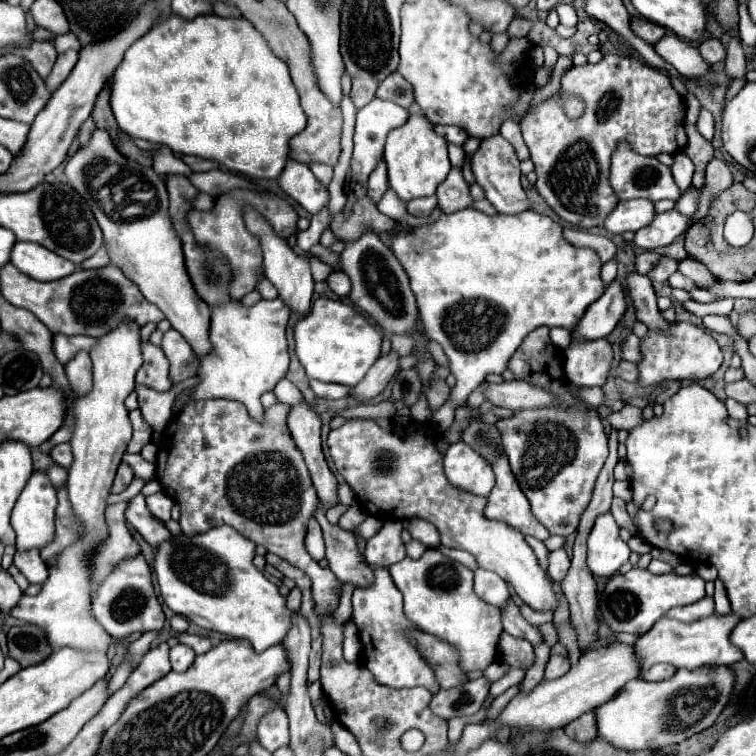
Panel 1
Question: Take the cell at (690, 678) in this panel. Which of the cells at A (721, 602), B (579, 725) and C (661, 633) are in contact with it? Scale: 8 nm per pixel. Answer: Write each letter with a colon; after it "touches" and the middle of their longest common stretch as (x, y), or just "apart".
A: apart
B: touches (595, 723)
C: touches (702, 665)

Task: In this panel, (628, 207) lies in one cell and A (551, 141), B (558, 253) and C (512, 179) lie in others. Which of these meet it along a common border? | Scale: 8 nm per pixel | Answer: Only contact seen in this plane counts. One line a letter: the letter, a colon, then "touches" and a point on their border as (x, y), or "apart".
A: touches (608, 213)
B: apart
C: apart

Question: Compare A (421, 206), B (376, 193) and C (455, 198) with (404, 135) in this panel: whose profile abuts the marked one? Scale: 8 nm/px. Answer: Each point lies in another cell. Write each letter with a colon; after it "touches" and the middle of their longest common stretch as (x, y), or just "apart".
A: touches (421, 197)
B: touches (386, 172)
C: touches (443, 180)

